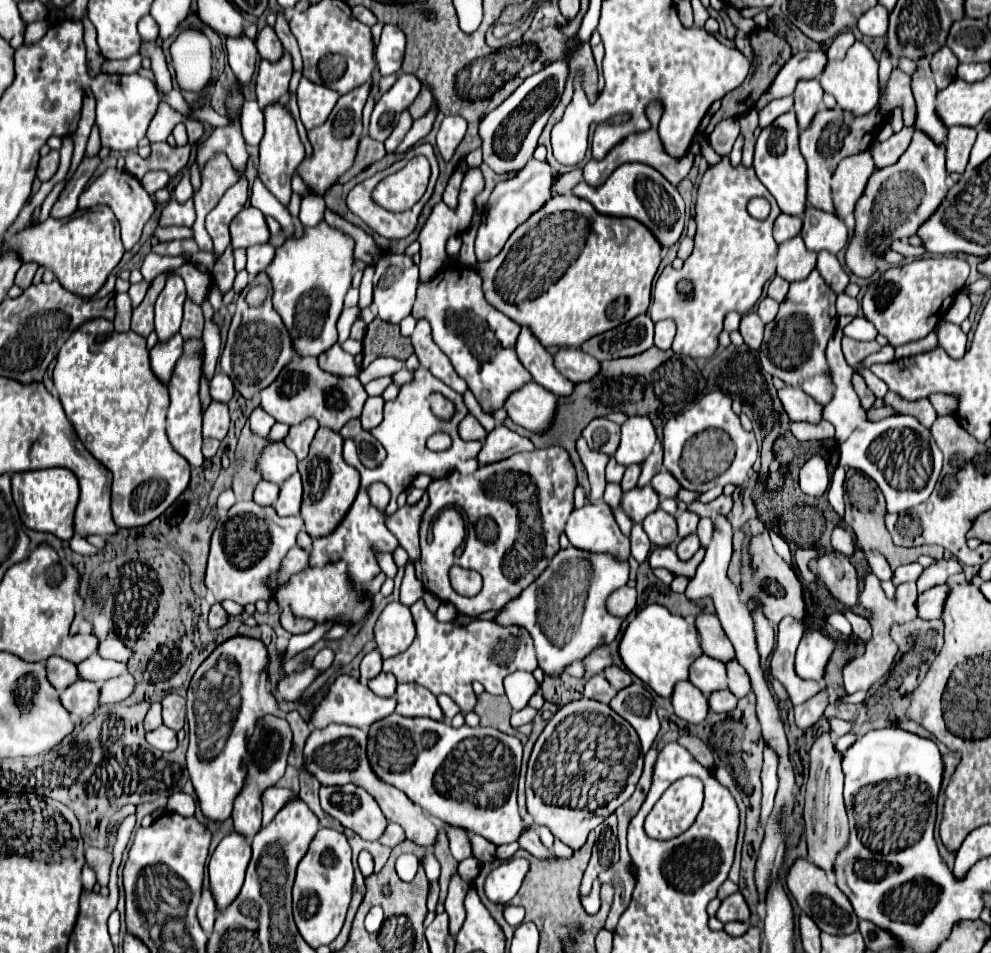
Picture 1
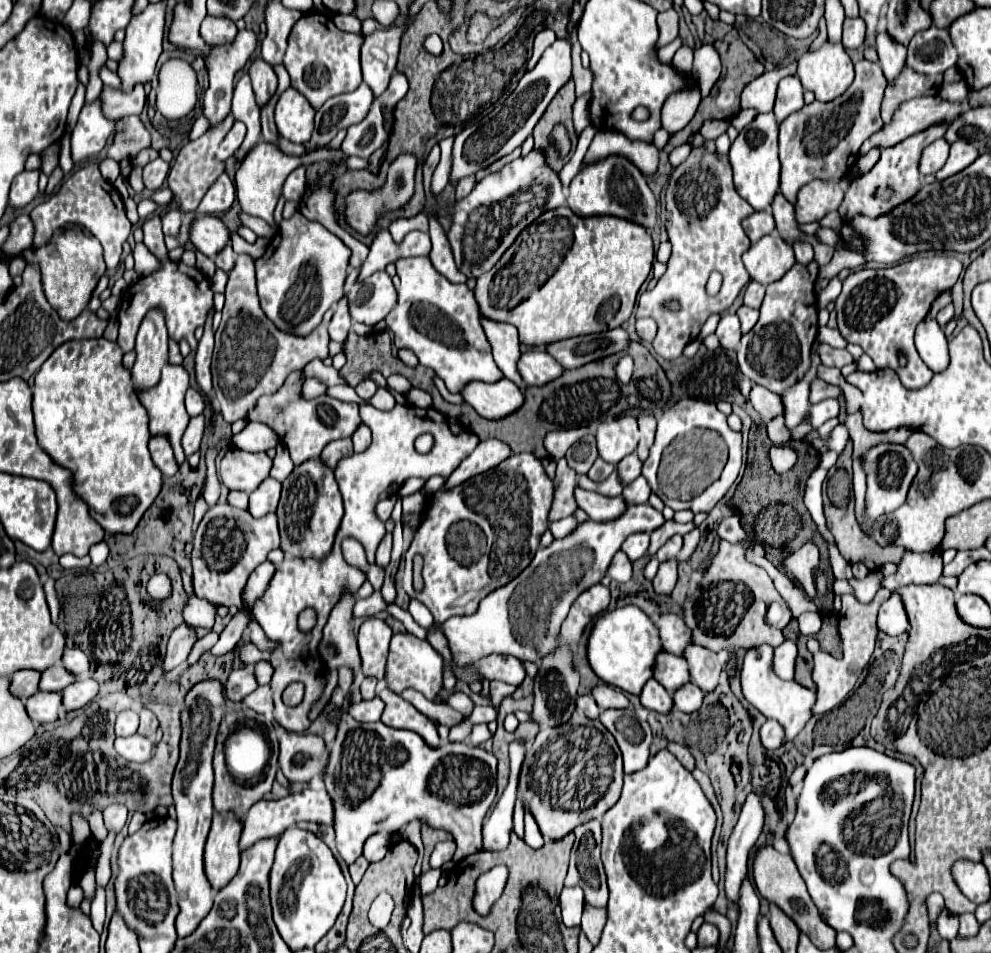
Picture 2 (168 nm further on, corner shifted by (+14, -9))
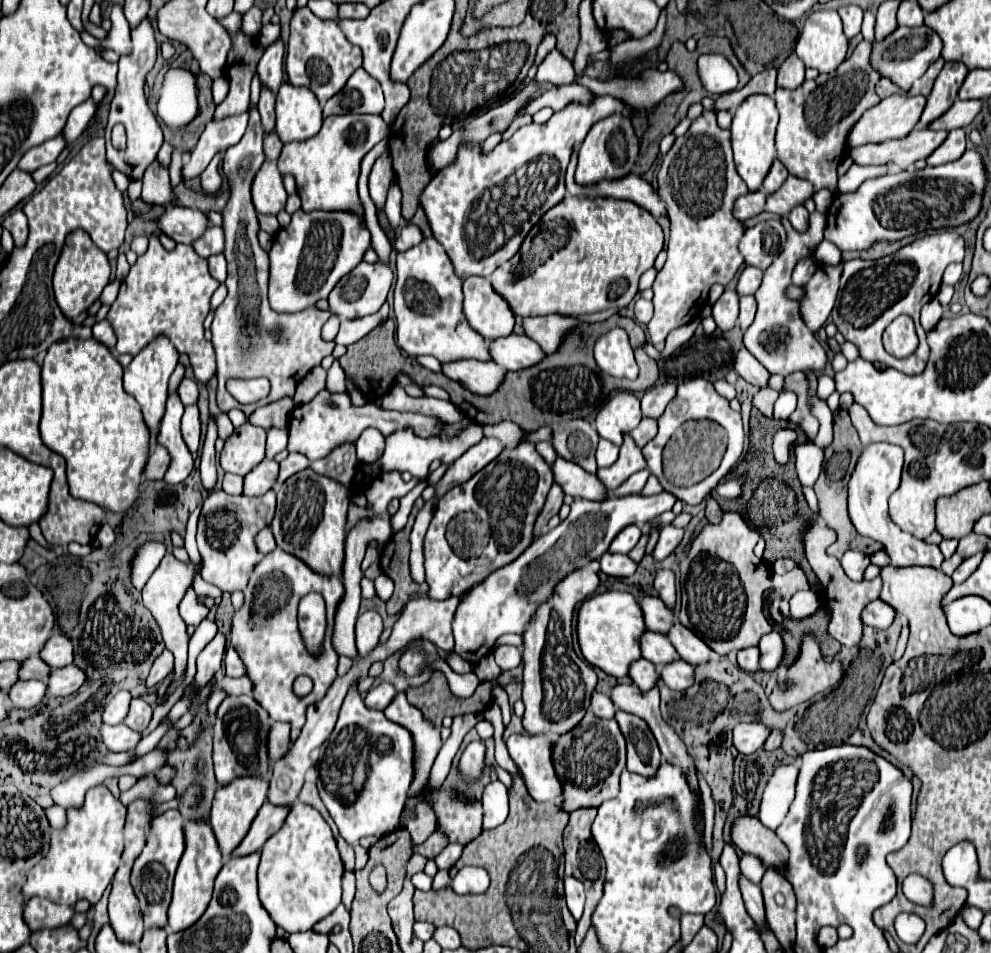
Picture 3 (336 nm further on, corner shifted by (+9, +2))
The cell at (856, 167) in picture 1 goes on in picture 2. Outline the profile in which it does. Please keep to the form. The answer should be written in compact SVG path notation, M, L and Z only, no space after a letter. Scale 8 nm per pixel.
M812 181L798 191L794 213L798 223L820 221L826 213L836 211L842 203L844 187L840 181Z

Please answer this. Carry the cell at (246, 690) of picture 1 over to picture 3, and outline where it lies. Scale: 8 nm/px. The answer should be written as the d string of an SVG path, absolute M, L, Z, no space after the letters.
M185 820L183 824L185 832L185 852L179 862L177 874L175 874L175 886L173 886L173 902L169 906L169 930L171 932L181 932L187 926L195 924L197 918L205 912L211 892L213 892L213 882L215 876L219 874L223 866L223 856L219 854L217 840L213 836L213 830L207 820Z

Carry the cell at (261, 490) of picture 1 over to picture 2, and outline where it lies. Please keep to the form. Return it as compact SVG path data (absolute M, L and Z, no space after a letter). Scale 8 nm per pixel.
M230 491L228 493L228 503L238 507L238 509L248 509L248 495L242 491Z

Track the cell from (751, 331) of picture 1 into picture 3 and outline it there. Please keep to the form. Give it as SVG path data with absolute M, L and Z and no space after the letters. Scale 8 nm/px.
M725 290L723 296L713 306L713 320L717 322L717 328L727 332L733 330L739 318L739 294Z

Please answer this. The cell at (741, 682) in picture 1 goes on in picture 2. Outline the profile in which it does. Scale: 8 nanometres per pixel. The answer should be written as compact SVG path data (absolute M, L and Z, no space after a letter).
M688 645L682 657L690 665L690 681L696 683L702 691L712 691L720 683L722 665L716 653L700 645Z

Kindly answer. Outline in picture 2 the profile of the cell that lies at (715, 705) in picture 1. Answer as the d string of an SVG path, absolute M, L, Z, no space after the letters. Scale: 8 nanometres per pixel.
M686 683L682 685L682 689L674 691L674 707L684 713L696 711L702 705L702 699L704 699L704 693L694 683Z

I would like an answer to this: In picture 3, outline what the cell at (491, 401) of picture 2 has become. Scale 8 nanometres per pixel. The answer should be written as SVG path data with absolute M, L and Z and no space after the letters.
M459 360L443 364L443 374L479 396L491 396L505 382L507 370L495 362Z

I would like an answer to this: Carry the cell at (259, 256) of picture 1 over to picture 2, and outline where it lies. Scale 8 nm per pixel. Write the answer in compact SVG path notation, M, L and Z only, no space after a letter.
M226 245L226 247L218 253L218 257L214 257L214 263L216 263L218 269L222 269L222 271L228 273L228 271L234 267L234 251L232 251L232 247Z

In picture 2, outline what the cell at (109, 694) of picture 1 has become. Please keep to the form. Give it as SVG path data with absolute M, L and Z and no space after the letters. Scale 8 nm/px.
M82 677L74 683L70 683L68 687L64 687L62 691L62 705L66 707L66 711L76 711L84 705L88 705L88 701L98 693L98 683L90 677Z

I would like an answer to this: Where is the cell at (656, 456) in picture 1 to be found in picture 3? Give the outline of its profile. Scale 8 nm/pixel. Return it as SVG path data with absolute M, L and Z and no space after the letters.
M659 384L659 386L653 386L651 390L647 390L641 398L643 416L659 420L661 414L665 412L665 406L675 396L675 390L677 390L675 384Z

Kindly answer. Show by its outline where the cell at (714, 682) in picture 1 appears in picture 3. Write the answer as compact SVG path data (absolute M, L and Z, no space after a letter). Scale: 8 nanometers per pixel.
M655 632L643 634L641 648L643 648L643 658L653 662L657 668L663 668L663 666L679 660L677 650L673 648L673 644L669 642L669 638L665 634L655 634Z

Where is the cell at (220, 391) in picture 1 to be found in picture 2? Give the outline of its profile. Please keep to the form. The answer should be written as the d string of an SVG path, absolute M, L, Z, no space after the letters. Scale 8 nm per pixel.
M188 389L186 391L186 409L188 409L188 415L192 415L192 417L200 415L204 411L204 407L206 407L204 395L200 391L196 391L196 389Z

